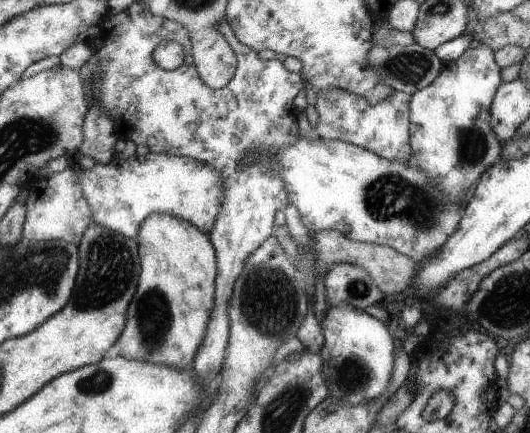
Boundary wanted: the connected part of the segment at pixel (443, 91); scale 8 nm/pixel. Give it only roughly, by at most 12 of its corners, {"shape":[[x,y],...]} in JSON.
{"shape":[[485,44],[411,100],[412,161],[450,203],[500,163]]}

